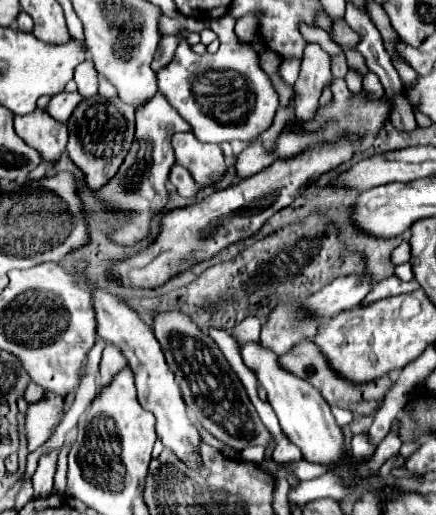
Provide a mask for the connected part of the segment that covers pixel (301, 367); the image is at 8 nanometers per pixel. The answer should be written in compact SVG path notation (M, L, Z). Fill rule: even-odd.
M301 340L301 342L295 344L287 354L279 356L279 364L283 364L283 366L287 368L287 372L295 372L295 376L299 376L299 378L307 380L309 384L313 384L313 386L321 392L321 396L323 396L331 406L345 408L345 410L349 410L349 412L353 412L353 414L357 414L357 416L373 416L373 414L379 410L379 406L383 404L385 394L387 394L387 392L391 390L391 386L393 386L393 382L391 382L389 376L383 376L383 378L379 378L377 382L369 382L369 384L361 384L361 386L341 380L339 376L335 376L335 374L329 370L329 366L327 366L325 358L319 354L317 346L311 344L311 342L307 342L307 340ZM367 402L375 402L375 408L369 408Z

